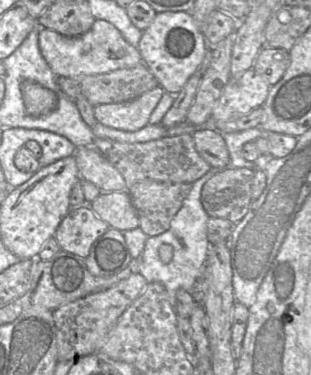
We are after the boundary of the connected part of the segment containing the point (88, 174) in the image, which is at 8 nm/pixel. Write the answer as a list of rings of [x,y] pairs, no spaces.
[[[93,146],[76,148],[74,156],[80,180],[93,183],[105,193],[128,191],[121,173]]]

